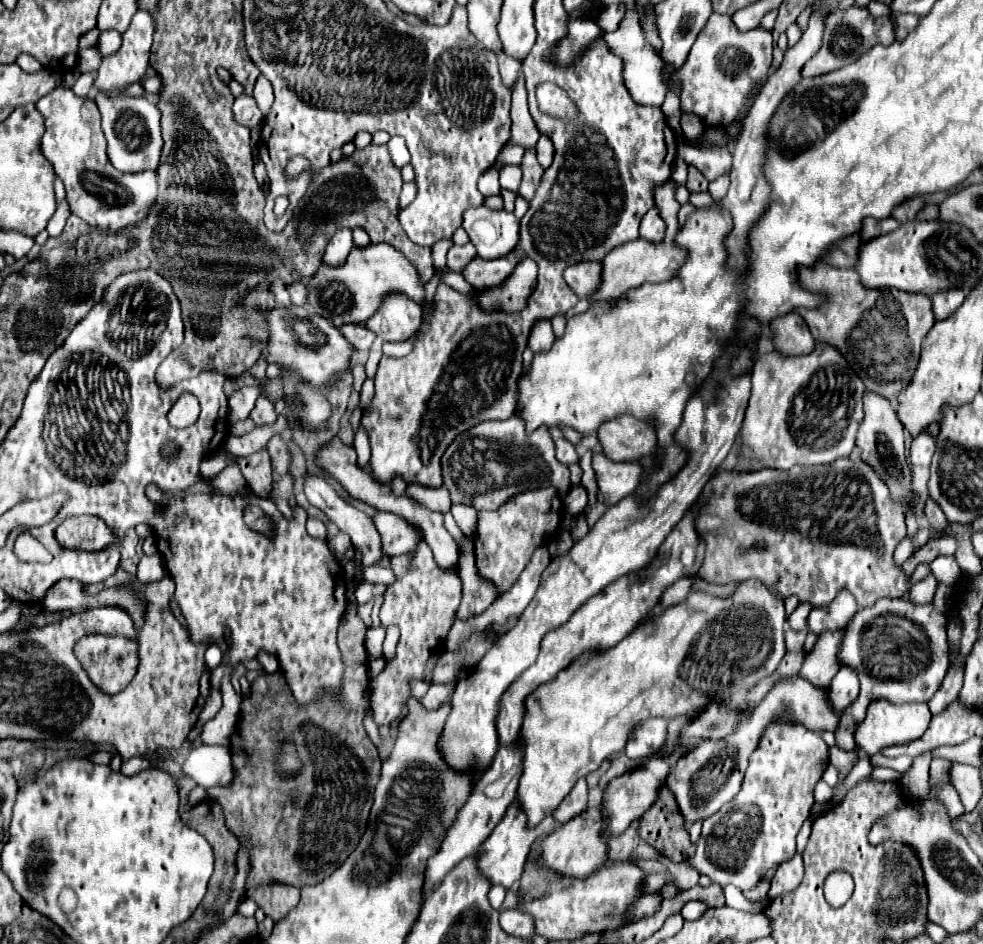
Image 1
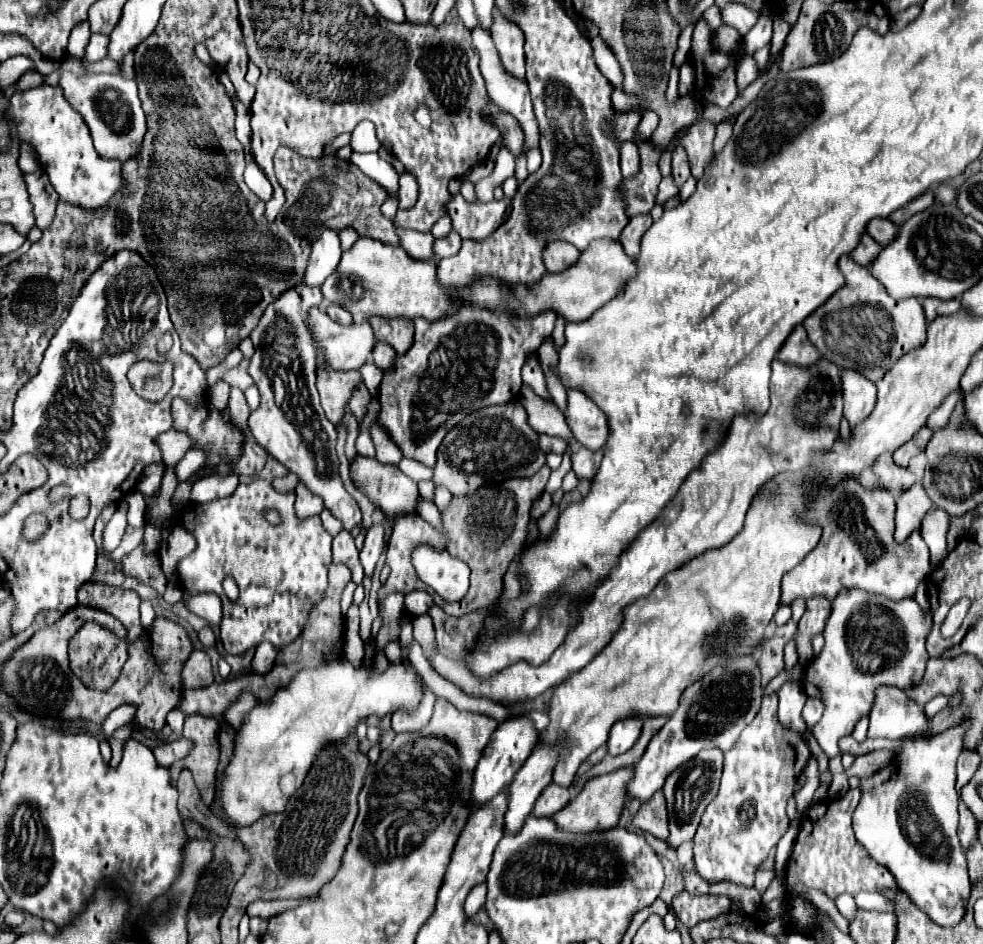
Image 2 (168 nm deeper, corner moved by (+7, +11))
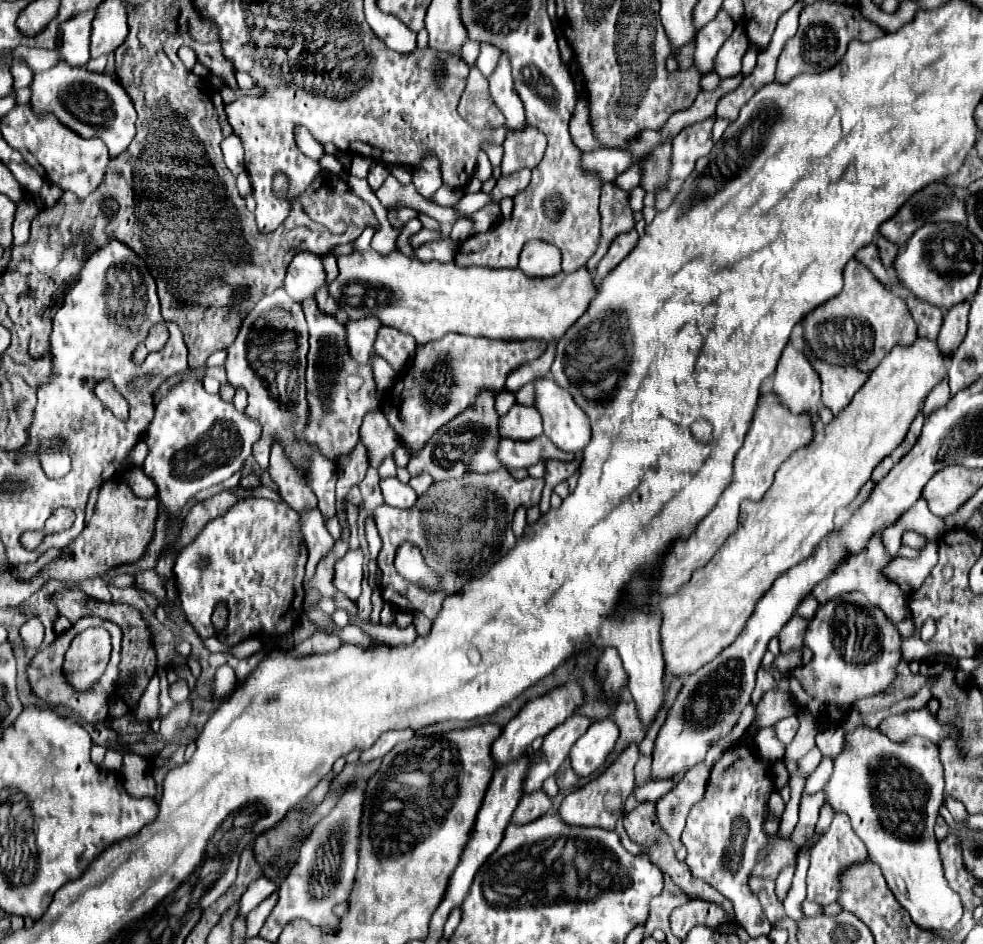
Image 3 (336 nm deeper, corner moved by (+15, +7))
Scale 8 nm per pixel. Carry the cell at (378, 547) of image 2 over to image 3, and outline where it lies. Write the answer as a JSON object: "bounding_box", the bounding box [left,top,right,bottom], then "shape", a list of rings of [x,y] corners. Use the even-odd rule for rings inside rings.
{"bounding_box":[335,551,363,601],"shape":[[[347,551],[347,555],[337,561],[335,565],[335,585],[337,589],[355,601],[361,595],[361,581],[363,581],[363,551]]]}

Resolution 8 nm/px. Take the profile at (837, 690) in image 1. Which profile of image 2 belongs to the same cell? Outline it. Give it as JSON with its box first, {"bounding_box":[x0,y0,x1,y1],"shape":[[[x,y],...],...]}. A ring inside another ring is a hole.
{"bounding_box":[801,697,823,727],"shape":[[[817,697],[817,699],[807,699],[803,711],[801,711],[801,717],[805,721],[807,727],[813,727],[823,715],[823,701]]]}

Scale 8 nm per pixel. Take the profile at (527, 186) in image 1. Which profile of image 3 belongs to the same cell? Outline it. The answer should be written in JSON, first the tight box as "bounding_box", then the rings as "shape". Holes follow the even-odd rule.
{"bounding_box":[459,67,505,129],"shape":[[[471,67],[465,93],[459,101],[459,113],[475,129],[499,129],[505,125],[503,113],[493,105],[487,79],[477,67]]]}

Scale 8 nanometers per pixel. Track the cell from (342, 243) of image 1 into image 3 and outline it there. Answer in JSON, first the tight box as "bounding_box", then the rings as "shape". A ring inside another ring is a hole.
{"bounding_box":[283,251,327,301],"shape":[[[301,251],[293,257],[293,261],[287,269],[283,289],[295,301],[303,301],[307,297],[313,297],[317,293],[317,289],[325,285],[325,277],[327,277],[327,273],[323,267],[323,257],[309,253],[309,251]]]}

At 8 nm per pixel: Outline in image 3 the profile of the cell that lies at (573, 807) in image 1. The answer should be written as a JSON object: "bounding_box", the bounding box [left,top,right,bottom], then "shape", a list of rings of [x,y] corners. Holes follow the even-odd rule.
{"bounding_box":[511,791,553,825],"shape":[[[533,791],[533,793],[525,793],[511,817],[513,823],[517,825],[523,825],[523,823],[529,823],[529,821],[535,821],[537,817],[549,813],[553,809],[553,803],[551,803],[551,797],[545,793],[545,791]]]}

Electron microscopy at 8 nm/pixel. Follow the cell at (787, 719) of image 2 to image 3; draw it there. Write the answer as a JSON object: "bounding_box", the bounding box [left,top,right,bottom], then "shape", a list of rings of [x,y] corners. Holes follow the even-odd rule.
{"bounding_box":[755,729,785,761],"shape":[[[761,729],[755,737],[755,749],[761,753],[761,757],[765,757],[767,761],[779,761],[783,759],[785,747],[781,741],[777,741],[775,737],[775,729]]]}

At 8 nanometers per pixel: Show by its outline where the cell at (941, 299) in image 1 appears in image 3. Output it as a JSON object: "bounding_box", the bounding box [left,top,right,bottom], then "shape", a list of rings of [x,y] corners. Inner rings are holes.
{"bounding_box":[909,305,943,339],"shape":[[[909,305],[909,311],[917,323],[919,337],[937,339],[943,325],[943,311],[933,305]],[[933,333],[933,335],[931,335]]]}

